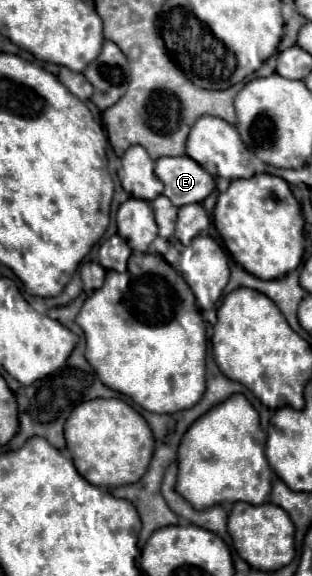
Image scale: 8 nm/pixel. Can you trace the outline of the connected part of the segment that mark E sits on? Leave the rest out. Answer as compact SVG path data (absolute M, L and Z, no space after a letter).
M187 155L157 159L155 175L165 185L163 195L169 197L177 207L201 203L215 191L215 177Z

